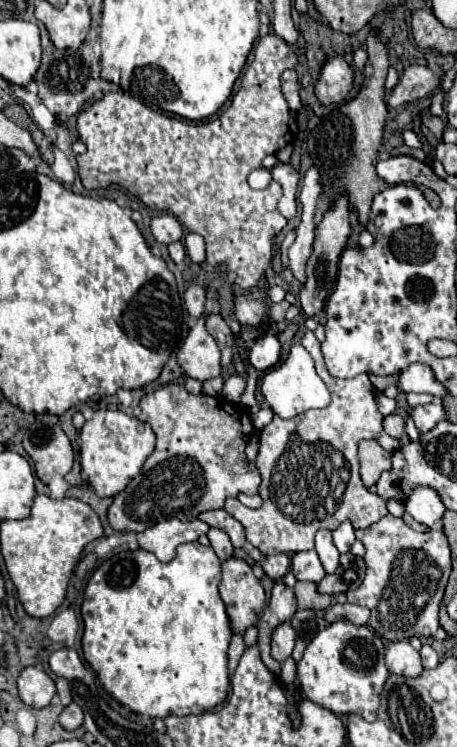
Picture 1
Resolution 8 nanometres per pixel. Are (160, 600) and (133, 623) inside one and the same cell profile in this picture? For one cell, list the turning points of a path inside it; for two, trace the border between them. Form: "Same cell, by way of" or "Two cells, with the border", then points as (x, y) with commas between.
Same cell, by way of (163, 603), (144, 627)

